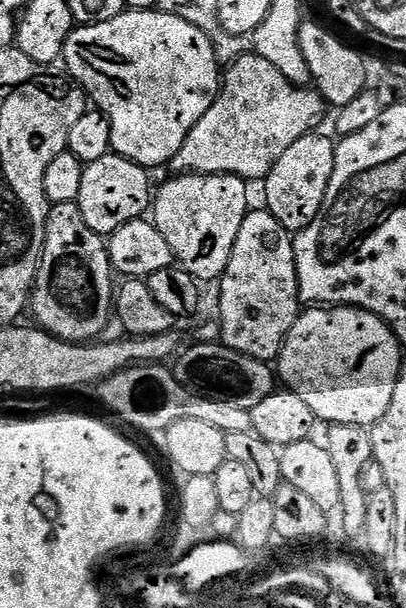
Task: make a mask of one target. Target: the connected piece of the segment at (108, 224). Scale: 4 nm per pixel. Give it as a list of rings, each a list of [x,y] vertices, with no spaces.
[[[112,151],[88,162],[83,171],[83,179],[79,183],[76,200],[79,211],[83,211],[83,223],[87,223],[91,231],[108,235],[123,227],[123,223],[131,223],[136,217],[145,217],[151,205],[149,177],[150,170]]]

